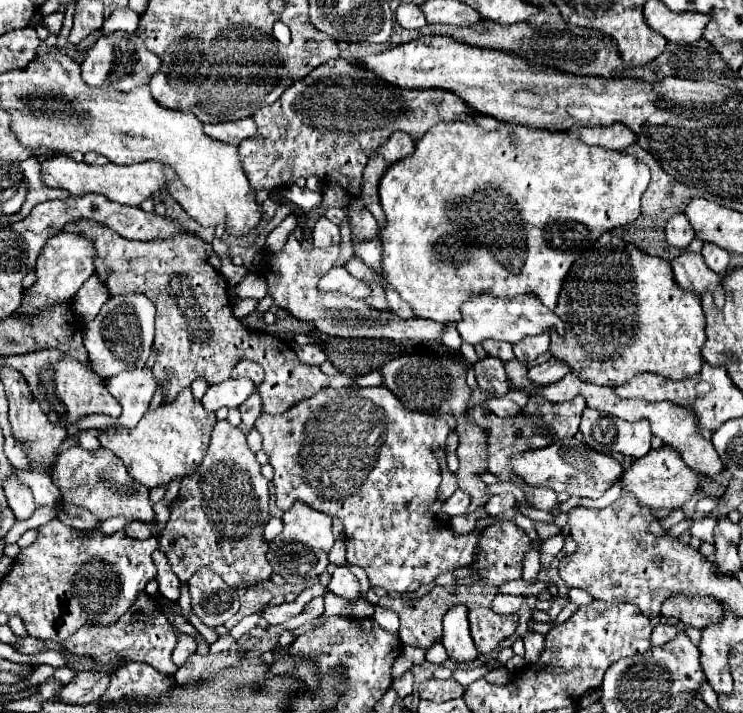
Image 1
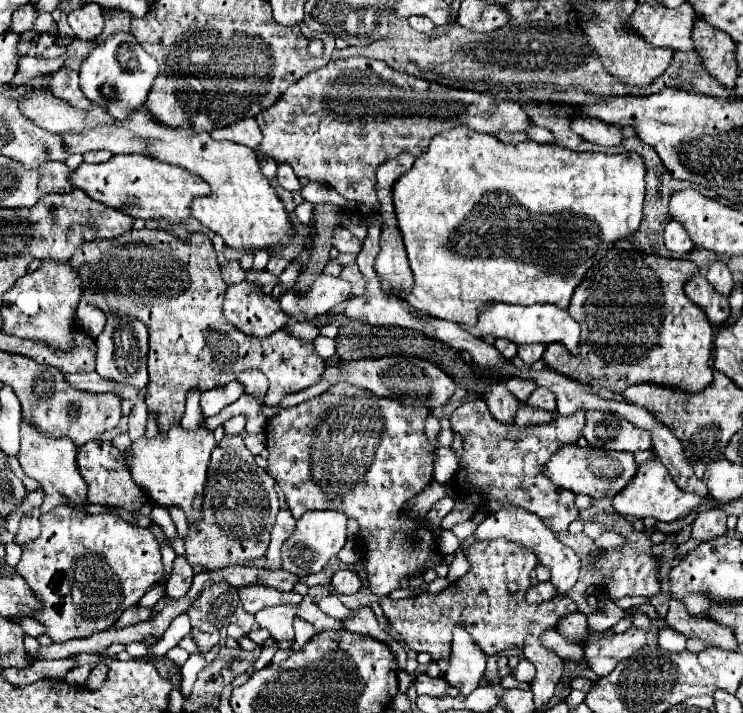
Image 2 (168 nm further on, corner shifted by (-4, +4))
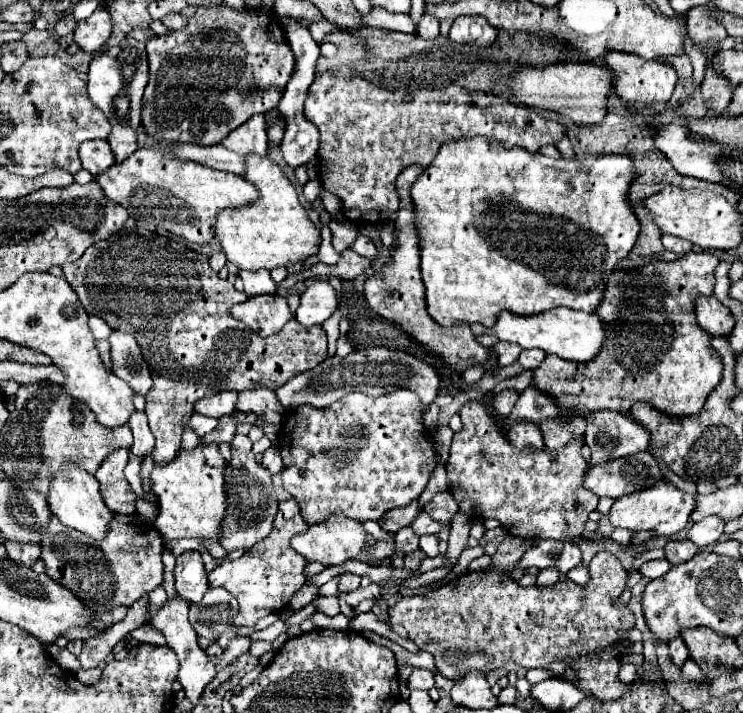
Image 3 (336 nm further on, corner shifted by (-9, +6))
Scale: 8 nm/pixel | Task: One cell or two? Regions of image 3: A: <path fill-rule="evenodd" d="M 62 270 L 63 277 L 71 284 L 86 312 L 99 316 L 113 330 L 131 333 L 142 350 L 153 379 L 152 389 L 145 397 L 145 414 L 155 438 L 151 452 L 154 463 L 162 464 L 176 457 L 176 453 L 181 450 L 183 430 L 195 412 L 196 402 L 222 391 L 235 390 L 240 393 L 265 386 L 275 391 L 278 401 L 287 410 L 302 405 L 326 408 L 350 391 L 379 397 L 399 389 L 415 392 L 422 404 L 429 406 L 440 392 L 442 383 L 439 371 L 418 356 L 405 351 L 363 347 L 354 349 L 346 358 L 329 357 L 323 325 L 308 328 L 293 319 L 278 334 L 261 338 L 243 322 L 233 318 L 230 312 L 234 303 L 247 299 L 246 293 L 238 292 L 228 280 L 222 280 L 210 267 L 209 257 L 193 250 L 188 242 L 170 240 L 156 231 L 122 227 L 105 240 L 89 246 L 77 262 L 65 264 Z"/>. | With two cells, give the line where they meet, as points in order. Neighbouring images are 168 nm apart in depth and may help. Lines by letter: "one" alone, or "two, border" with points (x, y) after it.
A: two, border (329, 357), (326, 357), (311, 369), (297, 373), (275, 391)

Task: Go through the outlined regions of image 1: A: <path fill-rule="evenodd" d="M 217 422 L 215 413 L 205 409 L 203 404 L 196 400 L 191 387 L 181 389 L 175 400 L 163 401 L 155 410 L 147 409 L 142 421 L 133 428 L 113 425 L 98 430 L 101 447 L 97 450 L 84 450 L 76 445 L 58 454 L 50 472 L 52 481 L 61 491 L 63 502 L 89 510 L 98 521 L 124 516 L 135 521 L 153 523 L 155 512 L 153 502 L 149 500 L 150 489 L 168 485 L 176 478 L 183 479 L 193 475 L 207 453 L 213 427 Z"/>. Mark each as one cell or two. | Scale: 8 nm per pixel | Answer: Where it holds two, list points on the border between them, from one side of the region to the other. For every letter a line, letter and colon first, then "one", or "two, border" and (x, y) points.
A: two, border (101, 447), (112, 451), (122, 462), (126, 471), (149, 489)

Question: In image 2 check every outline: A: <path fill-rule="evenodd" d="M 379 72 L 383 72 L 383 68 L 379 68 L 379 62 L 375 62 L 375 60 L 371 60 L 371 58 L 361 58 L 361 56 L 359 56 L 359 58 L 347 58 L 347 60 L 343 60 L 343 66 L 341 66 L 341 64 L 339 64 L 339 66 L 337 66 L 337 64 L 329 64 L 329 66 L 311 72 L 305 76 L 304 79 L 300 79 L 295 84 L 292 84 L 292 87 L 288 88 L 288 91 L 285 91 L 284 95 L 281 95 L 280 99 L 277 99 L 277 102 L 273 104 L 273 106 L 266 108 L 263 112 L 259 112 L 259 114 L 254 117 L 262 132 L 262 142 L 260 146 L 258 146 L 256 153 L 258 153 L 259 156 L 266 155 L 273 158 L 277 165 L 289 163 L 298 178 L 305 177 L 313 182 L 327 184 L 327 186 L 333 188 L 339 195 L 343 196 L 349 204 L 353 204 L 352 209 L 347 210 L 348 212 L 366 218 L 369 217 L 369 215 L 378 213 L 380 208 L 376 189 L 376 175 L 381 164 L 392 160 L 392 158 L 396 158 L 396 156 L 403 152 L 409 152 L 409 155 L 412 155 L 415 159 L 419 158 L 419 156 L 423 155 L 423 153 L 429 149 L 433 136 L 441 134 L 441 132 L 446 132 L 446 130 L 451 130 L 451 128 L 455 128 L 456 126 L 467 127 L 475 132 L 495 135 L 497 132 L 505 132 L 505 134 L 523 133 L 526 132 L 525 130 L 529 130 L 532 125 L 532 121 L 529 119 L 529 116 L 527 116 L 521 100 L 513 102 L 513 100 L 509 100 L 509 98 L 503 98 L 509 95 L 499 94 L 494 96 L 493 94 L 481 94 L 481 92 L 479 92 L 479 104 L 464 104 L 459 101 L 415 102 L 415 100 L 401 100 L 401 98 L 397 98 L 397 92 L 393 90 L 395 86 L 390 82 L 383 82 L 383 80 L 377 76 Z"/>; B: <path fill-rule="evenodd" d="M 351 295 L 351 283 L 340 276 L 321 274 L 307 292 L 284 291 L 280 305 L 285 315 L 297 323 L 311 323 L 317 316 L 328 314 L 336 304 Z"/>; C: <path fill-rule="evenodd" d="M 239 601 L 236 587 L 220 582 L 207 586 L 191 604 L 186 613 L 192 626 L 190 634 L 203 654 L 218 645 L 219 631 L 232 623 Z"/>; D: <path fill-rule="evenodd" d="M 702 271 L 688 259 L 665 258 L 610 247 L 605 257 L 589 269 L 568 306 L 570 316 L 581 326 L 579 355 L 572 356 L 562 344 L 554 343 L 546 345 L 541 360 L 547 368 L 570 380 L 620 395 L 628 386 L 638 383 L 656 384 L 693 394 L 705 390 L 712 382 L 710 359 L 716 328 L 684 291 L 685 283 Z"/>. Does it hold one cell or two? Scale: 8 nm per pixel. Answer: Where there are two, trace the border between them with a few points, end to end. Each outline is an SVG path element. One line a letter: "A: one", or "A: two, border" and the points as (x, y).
A: one
B: one
C: two, border (192, 628), (194, 627), (209, 633), (217, 629), (219, 630)
D: one

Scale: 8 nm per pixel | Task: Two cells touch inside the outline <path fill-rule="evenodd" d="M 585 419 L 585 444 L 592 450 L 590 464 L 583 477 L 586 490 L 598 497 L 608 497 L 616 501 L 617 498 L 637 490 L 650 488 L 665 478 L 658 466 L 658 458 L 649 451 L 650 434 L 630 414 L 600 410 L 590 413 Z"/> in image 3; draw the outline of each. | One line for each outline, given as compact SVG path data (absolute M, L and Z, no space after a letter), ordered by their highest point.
M600 410L585 416L587 427L585 430L585 444L589 446L591 453L591 464L609 462L615 458L626 457L642 451L649 451L651 448L650 434L643 425L634 421L630 414Z
M642 451L609 462L590 463L583 477L583 485L598 497L616 501L637 490L650 488L665 478L657 459L651 451Z

